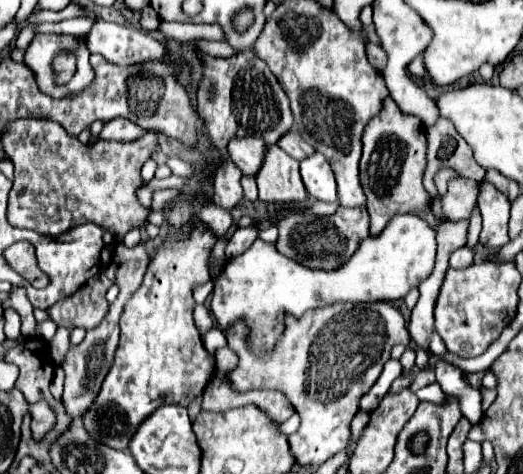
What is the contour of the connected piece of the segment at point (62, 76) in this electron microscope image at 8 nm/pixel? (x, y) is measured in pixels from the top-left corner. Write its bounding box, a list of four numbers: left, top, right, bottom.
[53,51,77,85]

